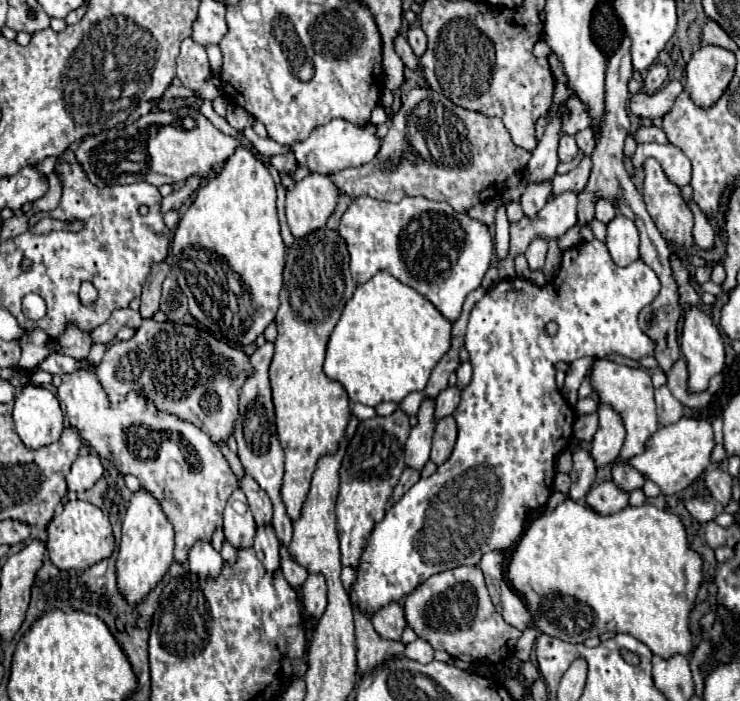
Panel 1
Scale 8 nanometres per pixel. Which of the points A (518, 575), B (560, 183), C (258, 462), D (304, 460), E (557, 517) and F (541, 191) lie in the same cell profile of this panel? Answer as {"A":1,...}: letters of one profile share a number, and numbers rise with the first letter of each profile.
{"A":1,"B":2,"C":3,"D":4,"E":1,"F":5}

